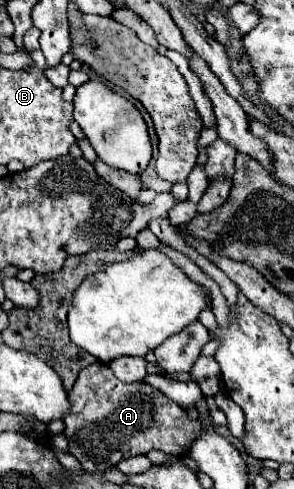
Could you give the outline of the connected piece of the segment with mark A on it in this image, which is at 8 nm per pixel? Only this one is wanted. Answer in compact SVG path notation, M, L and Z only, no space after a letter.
M100 362L80 372L74 388L68 392L68 400L72 410L64 418L64 436L68 440L68 452L86 472L104 472L124 458L150 450L184 456L202 430L202 424L196 418L190 418L174 400L146 382L120 382L112 370Z

